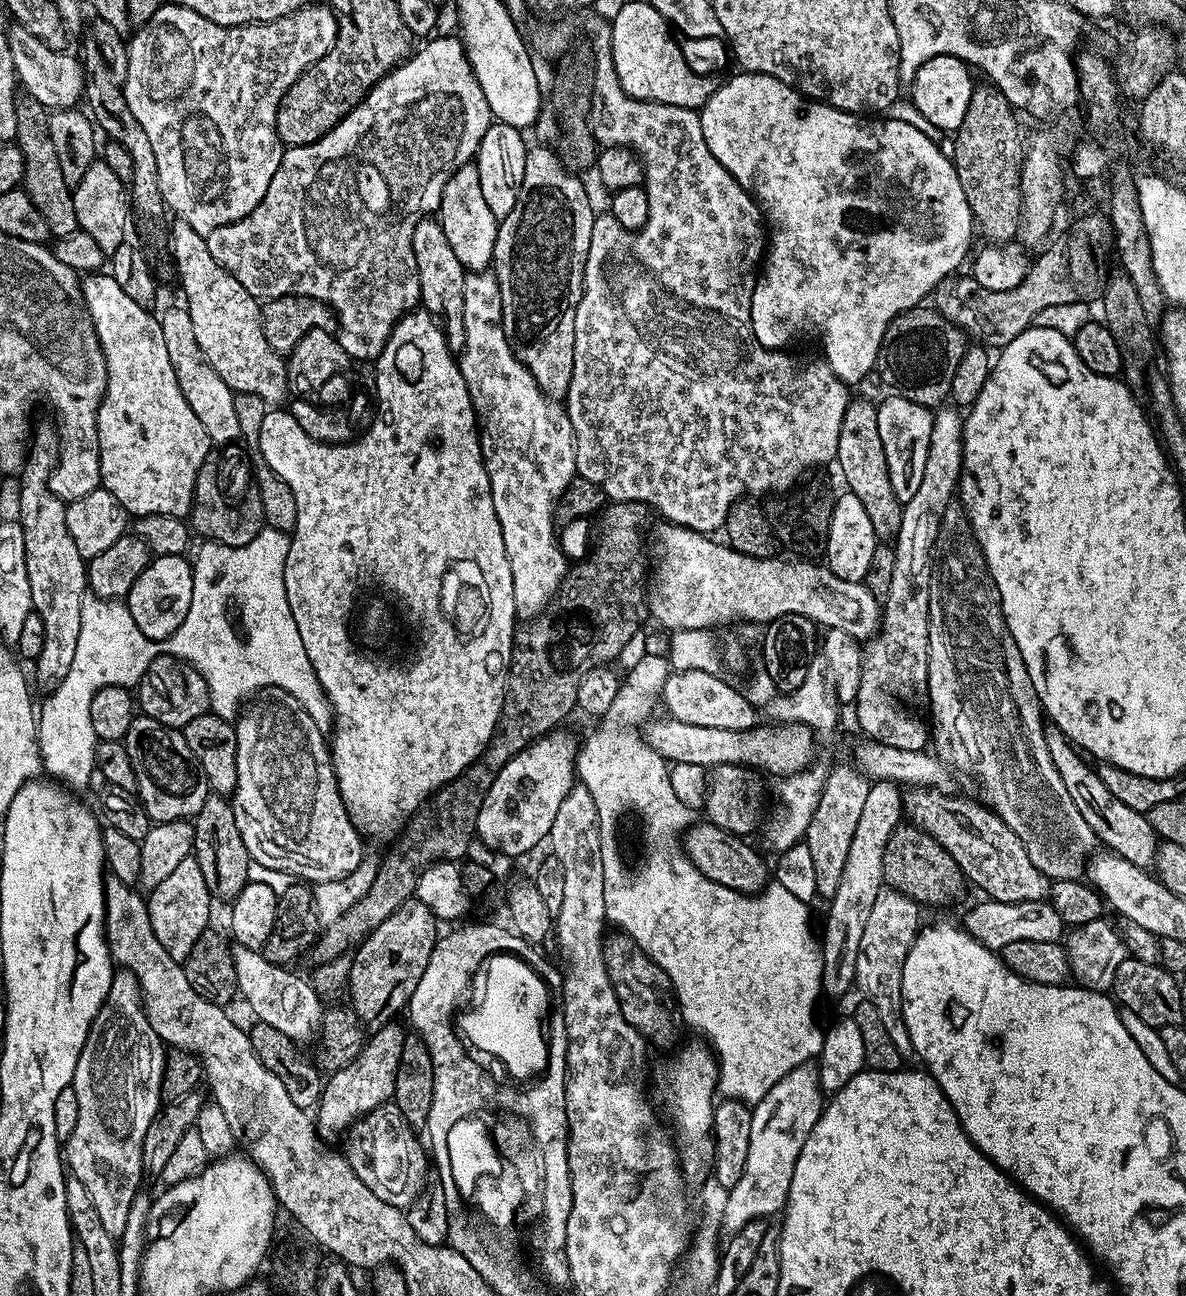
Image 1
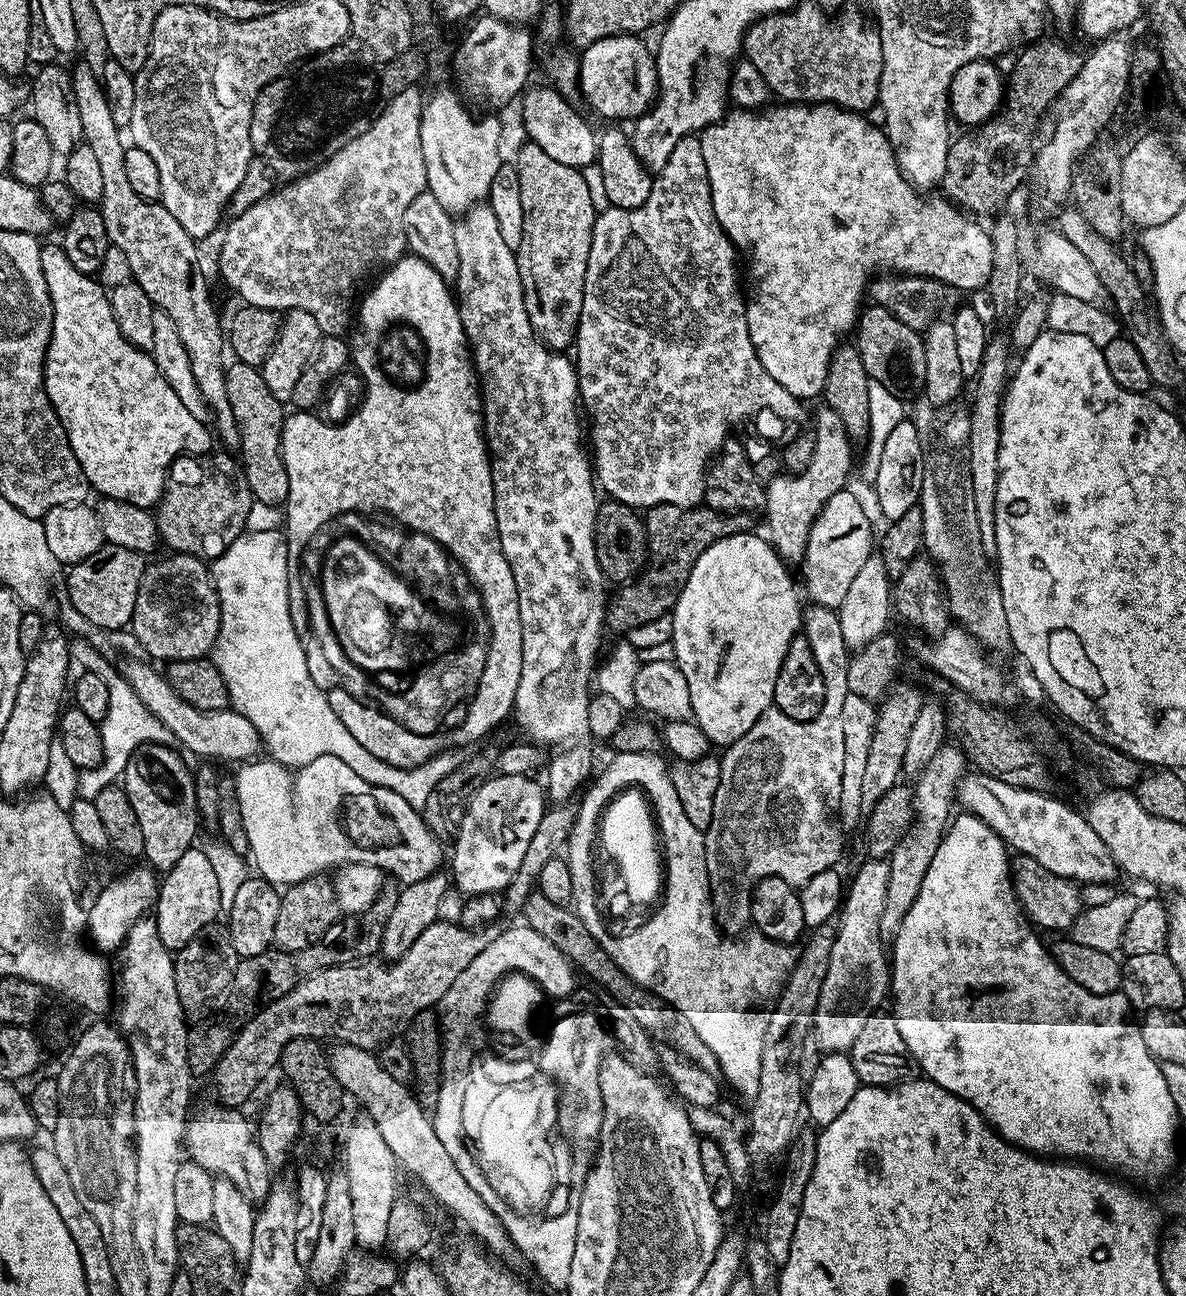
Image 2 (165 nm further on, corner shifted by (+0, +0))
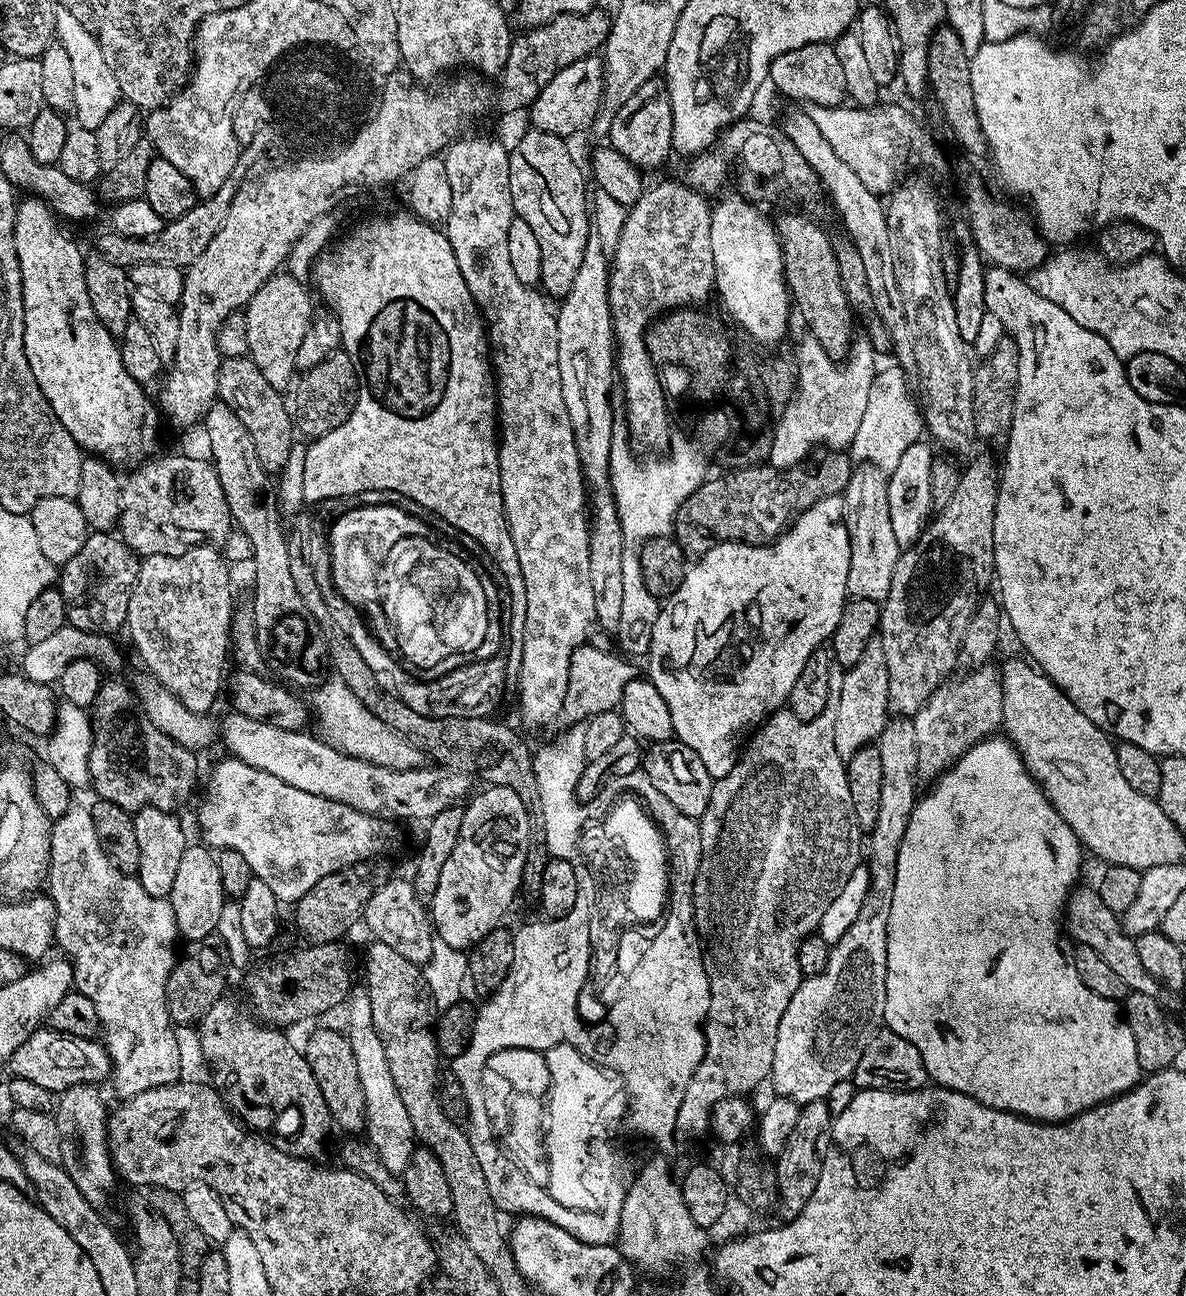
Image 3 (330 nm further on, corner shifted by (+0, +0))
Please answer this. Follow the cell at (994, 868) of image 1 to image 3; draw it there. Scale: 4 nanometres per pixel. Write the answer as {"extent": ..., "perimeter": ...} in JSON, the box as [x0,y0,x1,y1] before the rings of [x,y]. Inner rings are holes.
{"extent":[1062,886,1169,1004],"perimeter":[[[1077,886],[1068,893],[1062,924],[1067,935],[1076,944],[1090,946],[1090,950],[1095,950],[1101,958],[1106,958],[1106,963],[1122,977],[1122,982],[1126,982],[1129,992],[1150,994],[1150,998],[1154,998],[1160,1004],[1169,1003],[1168,989],[1163,988],[1158,982],[1154,982],[1154,978],[1150,978],[1150,974],[1146,974],[1146,969],[1142,966],[1141,959],[1138,958],[1134,937],[1125,930],[1121,917],[1114,910],[1110,910],[1110,906],[1106,906],[1106,902],[1102,902],[1102,894],[1095,887]]]}

